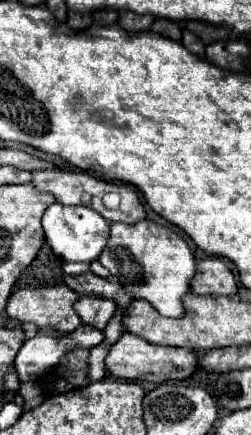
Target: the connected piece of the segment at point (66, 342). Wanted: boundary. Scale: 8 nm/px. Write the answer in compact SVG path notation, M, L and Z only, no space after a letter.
M80 325L72 333L58 333L58 335L48 335L38 331L34 337L30 337L22 349L16 355L16 373L20 383L26 381L36 381L42 377L46 371L52 371L58 367L60 359L78 349L92 349L98 343L102 343L104 333L86 325Z

